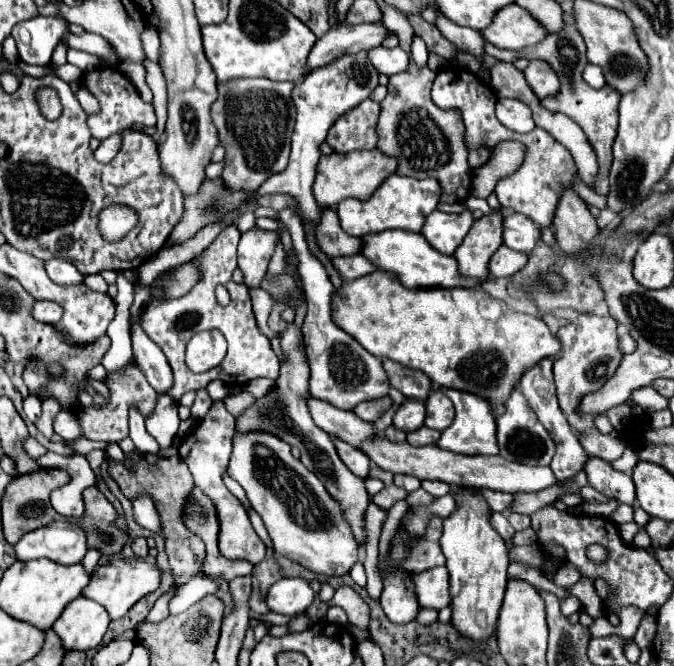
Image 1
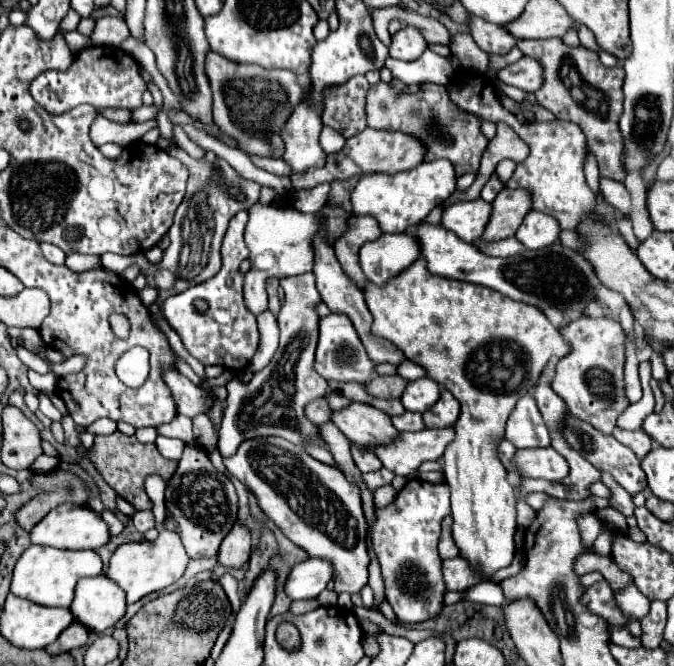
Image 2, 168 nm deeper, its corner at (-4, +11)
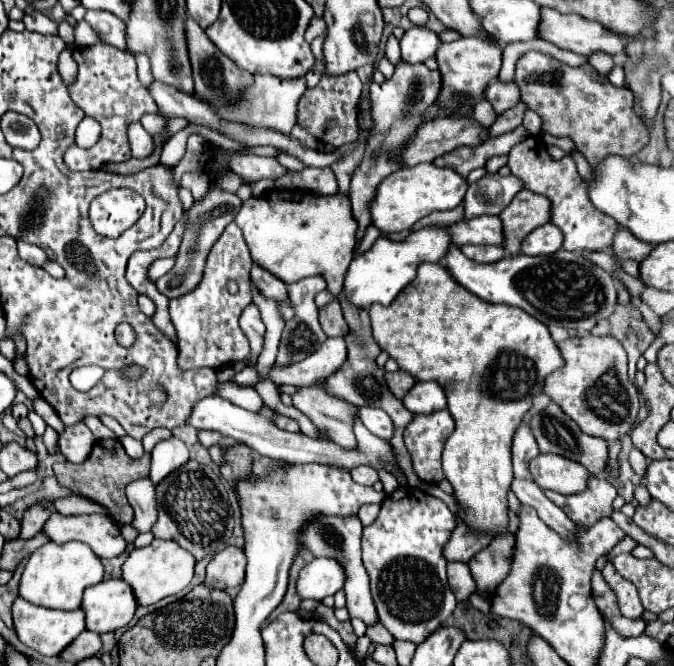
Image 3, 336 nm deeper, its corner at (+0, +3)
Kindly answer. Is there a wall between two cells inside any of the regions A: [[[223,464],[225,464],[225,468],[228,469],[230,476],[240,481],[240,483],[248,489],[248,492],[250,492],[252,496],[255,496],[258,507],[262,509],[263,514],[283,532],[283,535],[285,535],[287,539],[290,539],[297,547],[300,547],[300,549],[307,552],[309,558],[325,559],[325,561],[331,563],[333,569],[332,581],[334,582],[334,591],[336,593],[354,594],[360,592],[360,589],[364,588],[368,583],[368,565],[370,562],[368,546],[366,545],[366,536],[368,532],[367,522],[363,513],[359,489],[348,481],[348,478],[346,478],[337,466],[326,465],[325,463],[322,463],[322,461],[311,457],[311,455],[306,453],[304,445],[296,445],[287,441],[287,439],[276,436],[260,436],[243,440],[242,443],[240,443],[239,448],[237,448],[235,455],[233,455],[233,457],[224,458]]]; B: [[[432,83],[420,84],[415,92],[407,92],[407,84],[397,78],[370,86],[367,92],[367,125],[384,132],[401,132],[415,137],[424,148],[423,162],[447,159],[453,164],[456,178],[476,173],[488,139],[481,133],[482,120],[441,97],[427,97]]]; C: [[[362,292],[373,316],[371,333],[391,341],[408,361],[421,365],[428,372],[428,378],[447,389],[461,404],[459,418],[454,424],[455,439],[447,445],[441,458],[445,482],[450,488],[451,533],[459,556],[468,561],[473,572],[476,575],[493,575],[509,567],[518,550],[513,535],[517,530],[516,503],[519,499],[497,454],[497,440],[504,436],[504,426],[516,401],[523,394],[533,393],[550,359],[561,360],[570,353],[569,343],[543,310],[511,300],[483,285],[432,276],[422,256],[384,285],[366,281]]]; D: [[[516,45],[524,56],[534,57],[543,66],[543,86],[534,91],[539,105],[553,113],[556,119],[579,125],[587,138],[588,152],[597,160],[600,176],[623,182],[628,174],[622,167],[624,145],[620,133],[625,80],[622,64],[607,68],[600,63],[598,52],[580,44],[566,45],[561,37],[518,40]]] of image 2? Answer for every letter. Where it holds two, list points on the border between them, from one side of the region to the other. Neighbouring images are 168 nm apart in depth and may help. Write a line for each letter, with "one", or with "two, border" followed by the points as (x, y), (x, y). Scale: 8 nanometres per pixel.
A: one
B: one
C: one
D: one

